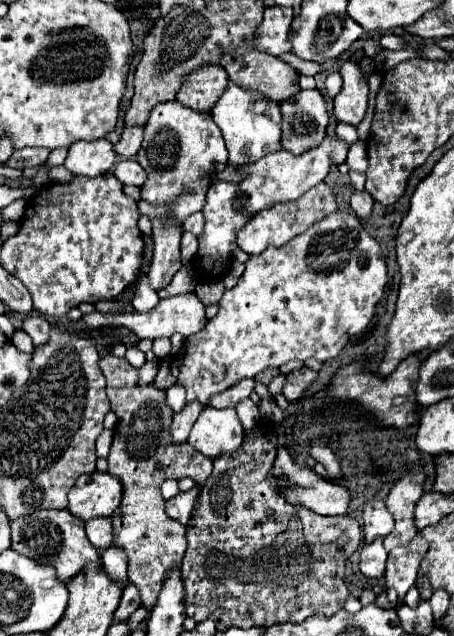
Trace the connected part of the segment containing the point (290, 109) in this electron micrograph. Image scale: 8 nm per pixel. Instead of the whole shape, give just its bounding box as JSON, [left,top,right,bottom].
[282,89,328,153]

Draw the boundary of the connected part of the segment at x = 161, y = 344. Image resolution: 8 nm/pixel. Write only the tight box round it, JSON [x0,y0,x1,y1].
[152,338,171,358]

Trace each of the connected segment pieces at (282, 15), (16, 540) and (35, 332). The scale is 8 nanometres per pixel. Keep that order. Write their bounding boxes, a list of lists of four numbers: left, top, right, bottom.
[[256,7,290,55],[10,509,100,583],[22,313,50,347]]

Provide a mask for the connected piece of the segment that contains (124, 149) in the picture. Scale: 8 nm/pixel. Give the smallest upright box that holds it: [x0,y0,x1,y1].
[114,127,144,159]

